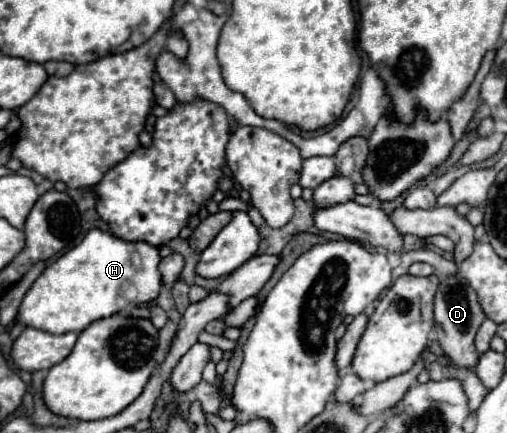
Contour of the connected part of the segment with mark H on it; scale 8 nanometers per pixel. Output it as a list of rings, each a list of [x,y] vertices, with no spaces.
[[[91,229],[79,245],[55,259],[25,293],[17,319],[47,333],[81,333],[91,321],[111,317],[127,305],[143,305],[161,291],[161,255],[145,241],[125,241],[103,229]]]

